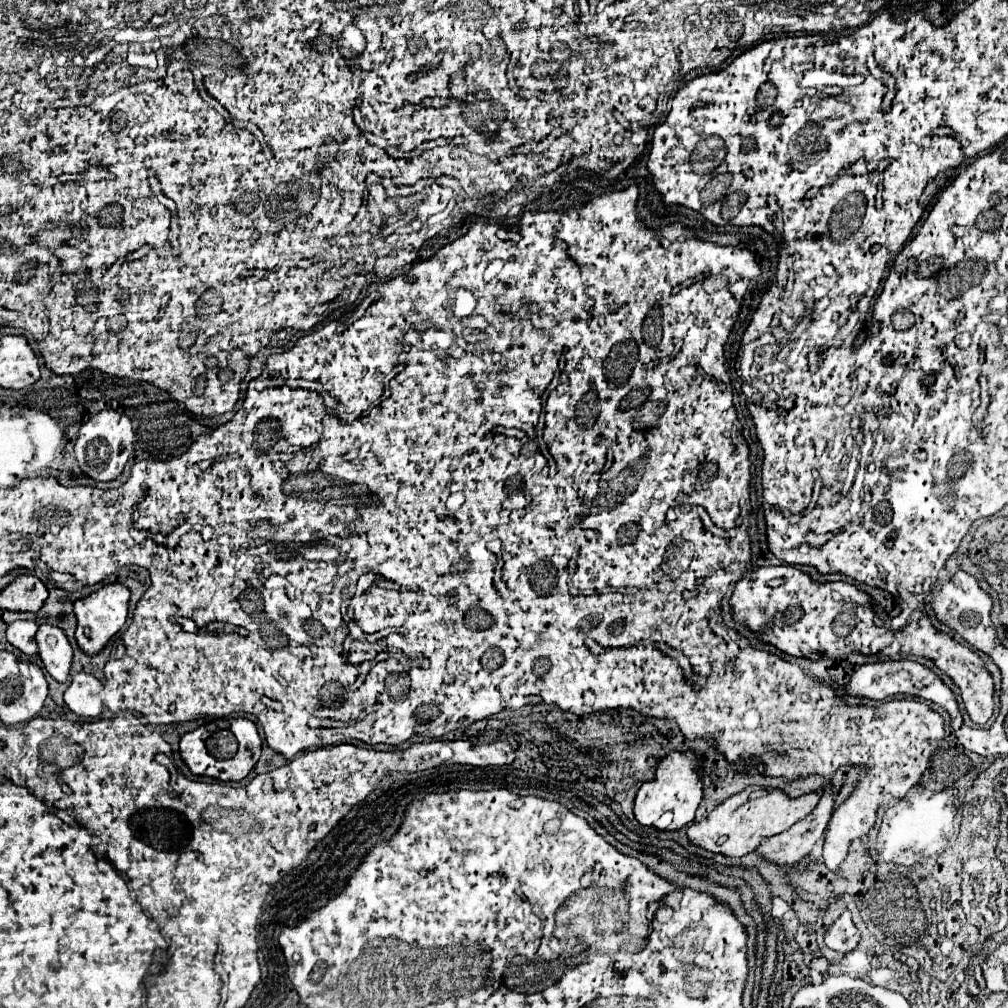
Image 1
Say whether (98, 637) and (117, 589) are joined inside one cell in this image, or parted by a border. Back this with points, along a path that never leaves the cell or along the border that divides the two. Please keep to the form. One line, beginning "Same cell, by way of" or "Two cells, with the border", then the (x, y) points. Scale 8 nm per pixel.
Same cell, by way of (116, 613)

